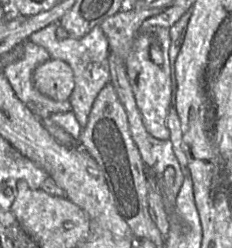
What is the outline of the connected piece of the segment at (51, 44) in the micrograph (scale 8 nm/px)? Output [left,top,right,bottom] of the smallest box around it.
[29,22,111,128]

